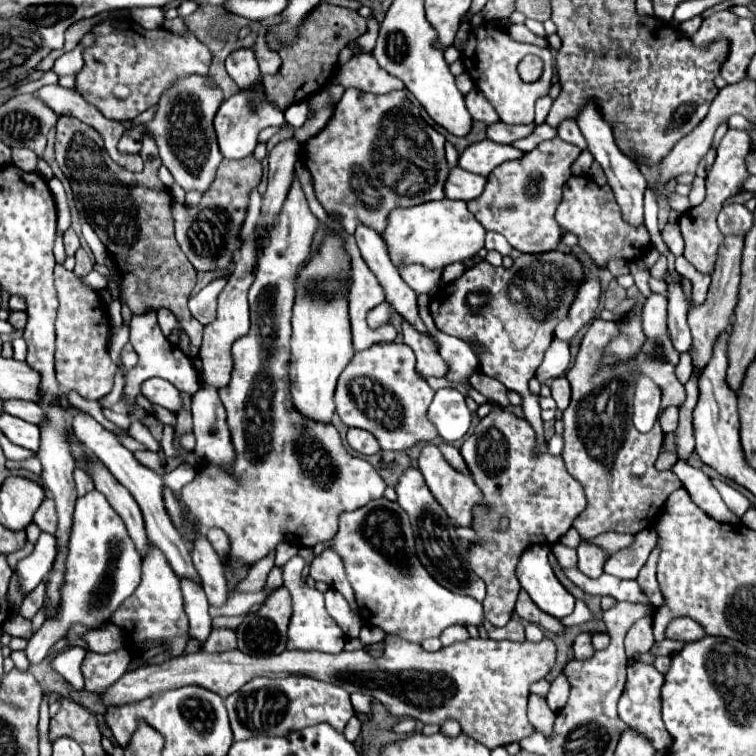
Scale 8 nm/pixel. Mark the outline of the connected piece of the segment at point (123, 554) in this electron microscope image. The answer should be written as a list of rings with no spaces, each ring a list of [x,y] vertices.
[[[97,489],[83,497],[77,497],[59,609],[47,617],[41,629],[35,631],[29,639],[29,645],[25,649],[27,659],[31,663],[41,663],[53,645],[63,639],[73,625],[95,629],[109,621],[111,613],[115,613],[115,609],[119,609],[119,605],[123,605],[123,601],[139,585],[141,563],[141,553],[135,549],[135,543],[131,541],[123,519],[111,509],[107,497]]]

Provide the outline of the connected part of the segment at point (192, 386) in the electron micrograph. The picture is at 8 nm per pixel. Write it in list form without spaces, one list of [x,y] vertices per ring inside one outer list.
[[[147,309],[143,315],[135,315],[135,317],[133,317],[129,343],[133,345],[133,349],[135,349],[137,355],[139,355],[139,363],[137,363],[133,369],[129,369],[127,375],[125,375],[125,397],[127,397],[129,401],[135,401],[135,395],[139,393],[139,385],[141,385],[147,377],[161,377],[161,379],[167,379],[167,381],[173,383],[179,391],[187,391],[187,393],[191,393],[191,395],[199,389],[199,383],[201,383],[201,381],[197,381],[197,373],[195,373],[195,369],[193,369],[189,357],[165,339],[165,335],[161,333],[159,323],[157,323],[157,311],[155,311],[155,309]]]

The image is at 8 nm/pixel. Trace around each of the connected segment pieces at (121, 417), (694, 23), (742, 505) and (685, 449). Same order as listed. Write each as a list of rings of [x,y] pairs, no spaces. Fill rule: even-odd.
[[[103,409],[104,416],[116,424],[118,427],[127,430],[129,429],[129,425],[131,424],[131,420],[127,415],[121,413],[115,413],[109,409]]]
[[[695,16],[692,19],[689,19],[680,25],[680,31],[690,37],[694,33],[696,33],[701,26],[701,23],[703,21],[703,18],[701,16]]]
[[[713,479],[713,485],[717,487],[717,491],[721,493],[721,497],[725,499],[725,505],[737,515],[737,517],[741,517],[747,509],[749,509],[749,501],[737,491],[737,489],[733,489],[733,487],[729,487],[725,481],[721,481],[721,479]]]
[[[697,369],[691,373],[689,381],[685,383],[685,391],[687,391],[687,399],[685,403],[679,407],[679,427],[677,427],[677,449],[679,449],[679,459],[689,457],[689,453],[695,447],[695,439],[693,439],[693,427],[691,427],[691,413],[697,405]]]

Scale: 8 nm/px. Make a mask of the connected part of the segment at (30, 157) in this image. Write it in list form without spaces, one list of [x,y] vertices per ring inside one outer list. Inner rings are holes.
[[[11,149],[13,155],[13,165],[17,165],[23,171],[35,171],[37,169],[37,161],[39,157],[35,155],[33,149]]]

